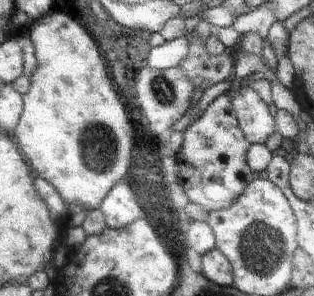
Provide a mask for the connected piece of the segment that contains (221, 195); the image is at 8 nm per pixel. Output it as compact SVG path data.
M229 91L213 100L204 113L184 132L181 153L174 157L178 163L177 184L182 184L190 201L202 207L209 214L231 207L249 183L259 175L247 165L247 155L252 143L240 128L235 107Z

